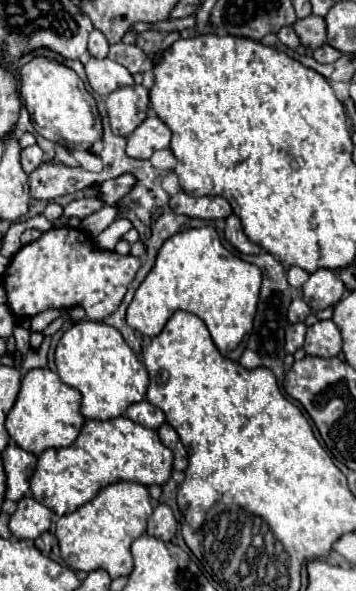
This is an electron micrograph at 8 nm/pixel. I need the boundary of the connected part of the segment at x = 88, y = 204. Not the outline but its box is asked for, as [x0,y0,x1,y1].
[52,197,102,227]

